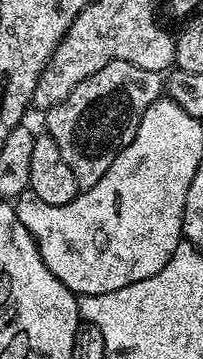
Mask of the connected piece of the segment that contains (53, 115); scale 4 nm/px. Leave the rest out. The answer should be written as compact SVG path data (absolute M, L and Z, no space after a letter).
M108 62L92 78L84 78L80 86L56 106L45 109L45 131L60 146L64 162L72 166L79 189L96 186L108 171L108 166L116 162L116 154L124 150L136 138L136 130L152 102L156 102L164 92L164 76L161 72L140 70L132 62Z

